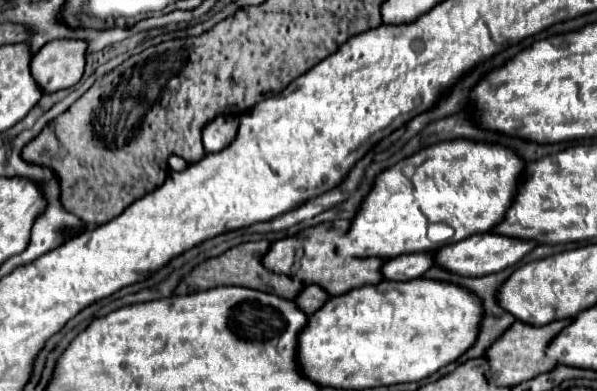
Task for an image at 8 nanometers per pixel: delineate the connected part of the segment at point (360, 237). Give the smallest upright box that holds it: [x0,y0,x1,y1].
[336,139,526,259]

